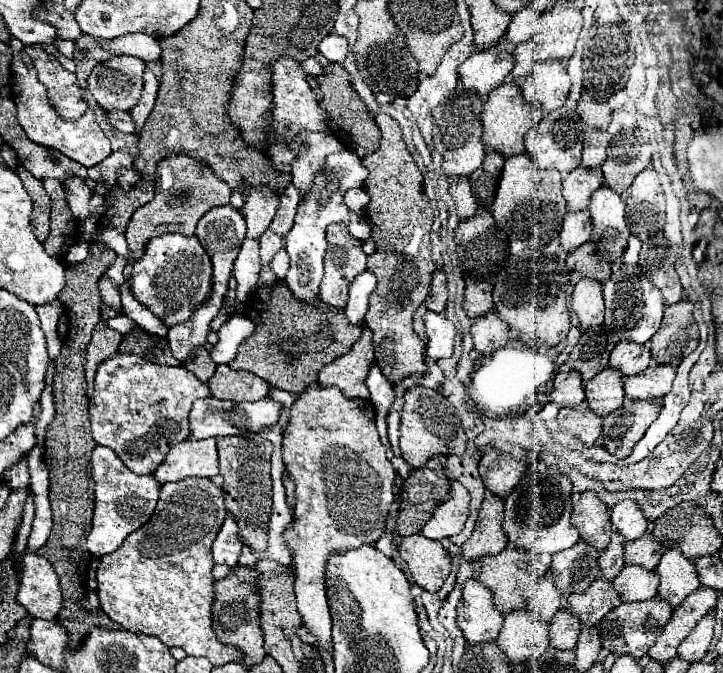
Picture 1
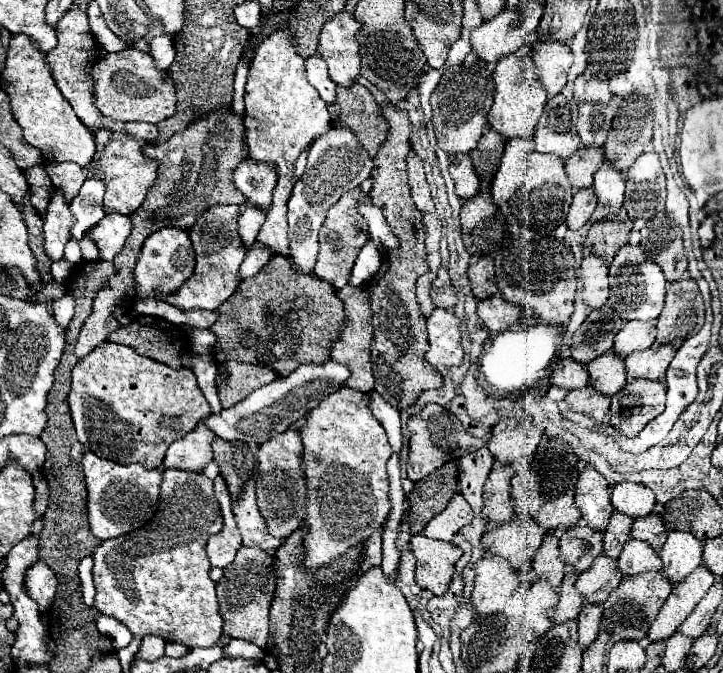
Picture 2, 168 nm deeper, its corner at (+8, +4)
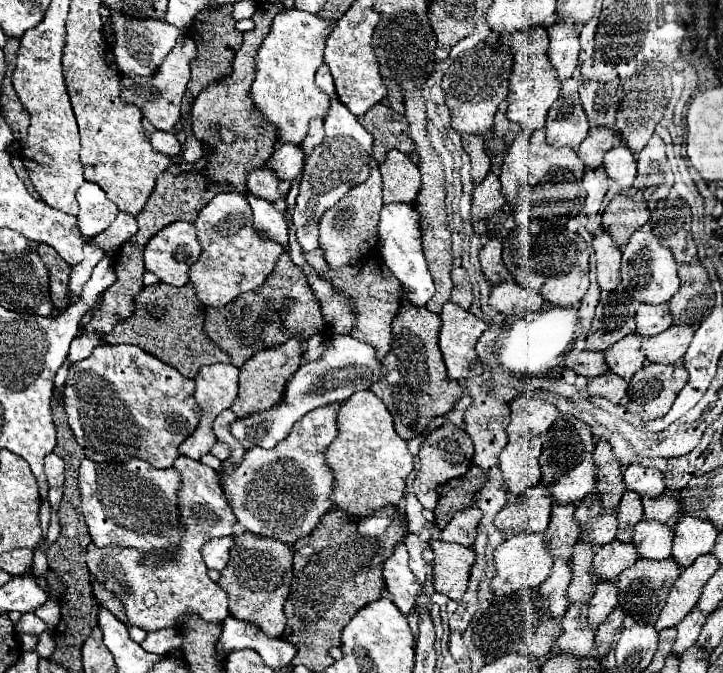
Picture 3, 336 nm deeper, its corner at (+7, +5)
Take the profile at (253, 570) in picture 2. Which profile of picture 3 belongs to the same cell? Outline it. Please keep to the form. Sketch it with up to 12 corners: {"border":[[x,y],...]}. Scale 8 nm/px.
{"border":[[232,537],[218,579],[230,613],[268,637],[286,627],[292,547]]}

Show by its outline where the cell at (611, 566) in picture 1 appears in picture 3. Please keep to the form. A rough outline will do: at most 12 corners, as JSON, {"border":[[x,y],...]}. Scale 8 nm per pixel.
{"border":[[626,491],[618,507],[618,541],[632,541],[642,499]]}

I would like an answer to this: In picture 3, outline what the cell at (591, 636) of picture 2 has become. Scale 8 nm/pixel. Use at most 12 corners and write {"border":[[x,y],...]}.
{"border":[[600,581],[588,623],[598,627],[618,603],[618,581]]}

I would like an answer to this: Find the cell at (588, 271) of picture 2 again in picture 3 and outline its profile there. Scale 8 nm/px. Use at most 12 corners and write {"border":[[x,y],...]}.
{"border":[[610,233],[592,241],[598,285],[612,291],[620,283],[622,251]]}

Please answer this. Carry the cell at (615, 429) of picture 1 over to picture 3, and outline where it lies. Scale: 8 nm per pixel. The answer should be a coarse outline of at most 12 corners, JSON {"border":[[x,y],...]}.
{"border":[[648,361],[622,399],[644,421],[670,411],[688,373]]}

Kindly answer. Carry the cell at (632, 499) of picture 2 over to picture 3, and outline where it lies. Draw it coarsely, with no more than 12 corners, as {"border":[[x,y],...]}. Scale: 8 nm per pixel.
{"border":[[628,465],[624,483],[640,497],[666,489],[662,471]]}

